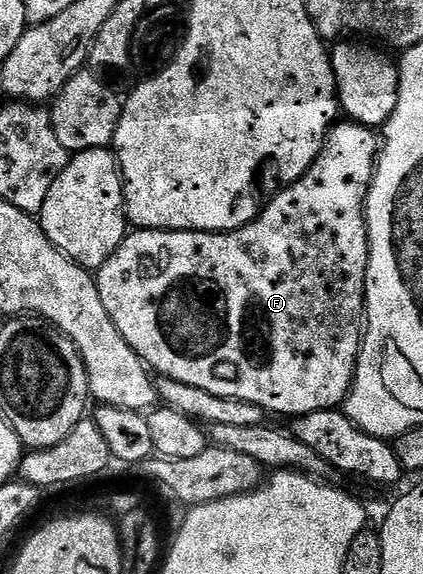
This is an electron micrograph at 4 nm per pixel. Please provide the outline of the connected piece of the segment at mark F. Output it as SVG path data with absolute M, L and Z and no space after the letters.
M356 122L341 123L334 123L333 127L330 128L328 136L325 137L325 145L321 148L321 153L315 158L315 162L307 170L307 174L299 177L294 184L282 187L280 189L282 192L266 208L264 205L250 224L244 224L241 228L234 230L234 232L155 232L152 230L133 230L126 235L125 241L117 247L117 252L111 254L111 258L107 258L107 262L103 262L101 268L96 269L95 279L99 290L99 298L103 298L103 306L111 318L111 322L115 322L119 334L123 334L123 338L133 347L135 354L141 357L154 373L156 373L155 371L161 372L157 374L160 374L164 379L178 380L187 386L199 386L199 390L207 390L216 396L251 402L255 406L265 409L266 413L273 414L273 412L278 412L281 416L289 416L288 418L306 416L312 412L327 410L328 408L337 410L344 405L345 399L349 397L353 387L353 376L357 373L357 355L361 352L363 317L365 315L365 279L367 278L367 266L369 265L369 231L365 225L365 199L369 193L370 186L373 184L373 174L379 155L379 140L378 137L377 140L373 137L376 136L374 129L366 128L364 124Z

